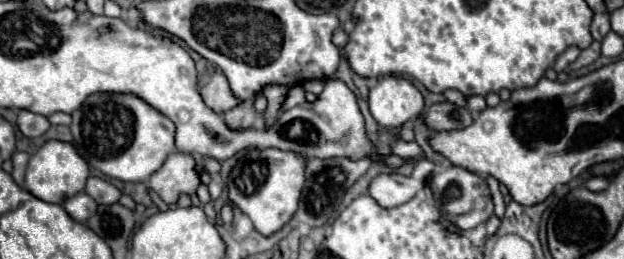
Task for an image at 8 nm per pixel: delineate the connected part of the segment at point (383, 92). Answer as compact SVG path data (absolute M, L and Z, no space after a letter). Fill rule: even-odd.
M383 77L375 87L371 87L369 91L369 110L371 115L375 117L375 121L381 127L389 127L389 129L399 129L401 125L405 125L411 119L417 119L419 113L423 109L423 95L417 91L417 87L403 79L403 77Z

